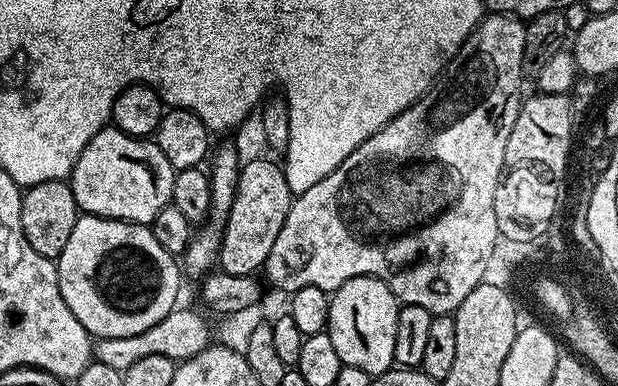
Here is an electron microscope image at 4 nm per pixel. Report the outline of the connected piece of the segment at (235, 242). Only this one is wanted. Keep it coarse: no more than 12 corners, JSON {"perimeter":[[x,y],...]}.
{"perimeter":[[245,160],[219,268],[259,274],[294,194],[279,164]]}

